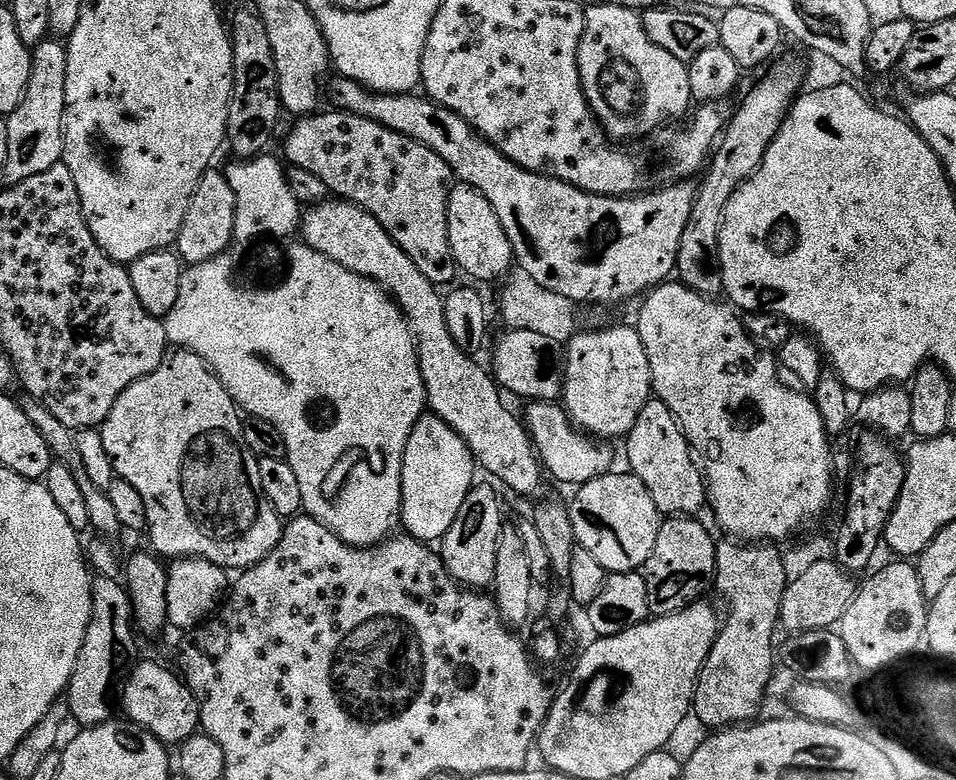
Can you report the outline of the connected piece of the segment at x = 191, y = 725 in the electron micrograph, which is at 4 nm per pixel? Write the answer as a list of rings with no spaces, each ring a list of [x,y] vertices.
[[[141,659],[137,663],[122,685],[122,700],[123,696],[123,715],[131,723],[139,724],[147,732],[154,734],[154,738],[158,738],[165,746],[182,745],[186,738],[201,731],[200,703],[196,701],[196,695],[177,673],[175,676],[156,660]]]

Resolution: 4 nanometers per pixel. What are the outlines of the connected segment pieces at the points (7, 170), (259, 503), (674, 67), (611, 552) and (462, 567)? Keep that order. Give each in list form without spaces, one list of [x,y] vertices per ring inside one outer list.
[[[49,38],[35,45],[32,53],[32,74],[26,86],[26,94],[13,112],[7,113],[8,157],[2,170],[3,183],[11,186],[18,182],[26,182],[26,178],[34,178],[34,174],[42,174],[50,170],[50,166],[61,163],[64,158],[64,107],[66,106],[66,66],[68,65],[68,46],[63,39]]]
[[[169,351],[158,366],[158,370],[154,370],[146,378],[131,384],[122,394],[122,398],[118,398],[118,402],[114,402],[114,410],[110,410],[110,418],[106,418],[106,422],[100,425],[98,431],[102,434],[106,454],[110,454],[117,477],[130,482],[130,486],[134,486],[134,490],[138,490],[138,494],[142,494],[142,502],[146,502],[146,518],[148,519],[146,536],[152,539],[150,548],[155,555],[161,558],[169,558],[168,556],[172,556],[171,558],[196,557],[209,560],[225,570],[232,570],[232,568],[243,570],[253,568],[255,564],[262,562],[262,558],[266,558],[272,553],[274,546],[278,546],[282,531],[282,518],[276,513],[274,506],[270,506],[270,502],[264,499],[260,462],[250,450],[250,446],[246,446],[244,425],[242,413],[230,398],[226,386],[222,386],[222,382],[216,377],[211,366],[197,352]]]
[[[594,6],[585,11],[584,33],[578,50],[578,70],[588,105],[609,137],[617,141],[636,140],[639,136],[651,137],[669,122],[679,121],[676,120],[679,116],[687,117],[694,104],[688,64],[674,58],[669,51],[662,50],[662,46],[650,42],[643,15],[629,8]]]
[[[613,470],[606,476],[599,476],[579,485],[575,489],[576,497],[570,500],[568,509],[568,517],[574,526],[577,545],[585,548],[590,554],[594,554],[594,559],[602,562],[604,571],[608,574],[643,569],[644,563],[654,550],[654,542],[658,542],[658,530],[662,523],[662,514],[654,506],[654,498],[650,498],[646,486],[642,486],[637,476],[624,472]]]
[[[477,483],[470,494],[466,494],[466,502],[462,502],[462,510],[458,510],[454,526],[446,530],[438,548],[438,555],[444,561],[446,570],[465,588],[484,590],[491,585],[498,559],[498,534],[505,526],[506,520],[500,513],[499,494],[488,484]]]

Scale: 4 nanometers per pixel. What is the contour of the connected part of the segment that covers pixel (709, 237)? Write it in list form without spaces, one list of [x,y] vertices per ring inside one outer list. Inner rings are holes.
[[[782,60],[775,65],[777,68],[772,73],[762,77],[749,92],[740,110],[731,115],[718,147],[711,153],[710,163],[703,173],[704,181],[699,181],[694,210],[690,210],[690,222],[686,222],[682,242],[678,245],[676,272],[679,283],[709,298],[725,295],[720,231],[724,225],[726,206],[730,206],[730,198],[734,198],[736,191],[762,166],[766,150],[770,150],[778,130],[784,125],[784,119],[805,87],[803,62]]]

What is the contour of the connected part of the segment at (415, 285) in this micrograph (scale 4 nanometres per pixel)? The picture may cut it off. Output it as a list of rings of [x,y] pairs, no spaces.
[[[329,198],[311,205],[302,216],[302,240],[318,254],[326,254],[334,262],[354,270],[379,284],[404,311],[404,317],[416,337],[416,349],[422,370],[422,382],[428,395],[426,401],[431,415],[442,418],[470,446],[477,465],[497,476],[506,487],[520,496],[536,496],[546,481],[536,448],[532,445],[524,421],[504,405],[505,397],[493,373],[484,368],[469,353],[463,352],[446,326],[444,296],[410,262],[406,250],[390,238],[390,234],[364,208],[348,200]]]

